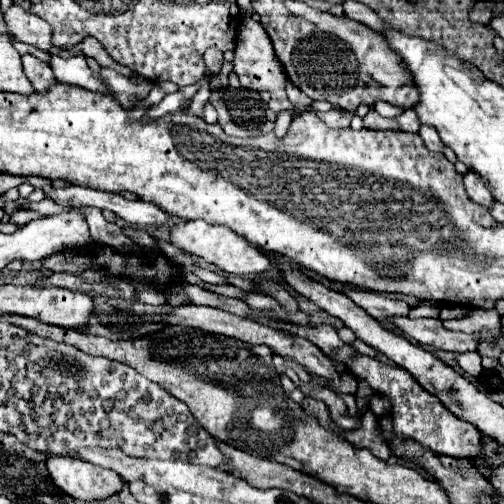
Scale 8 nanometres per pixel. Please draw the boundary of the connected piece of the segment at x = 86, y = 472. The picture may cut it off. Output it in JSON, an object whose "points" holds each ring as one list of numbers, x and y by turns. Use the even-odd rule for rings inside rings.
{"points":[[50,456,48,470,58,488,82,502,104,500,118,494,124,486,116,472,86,464,84,460,72,456]]}

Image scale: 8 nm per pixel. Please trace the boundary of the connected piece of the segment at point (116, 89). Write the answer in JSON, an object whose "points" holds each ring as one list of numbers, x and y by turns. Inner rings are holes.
{"points":[[101,68,100,74,102,80,110,86,110,90,114,94,118,94,116,98,122,104,122,108,126,108,126,110,132,108,138,100,146,98,148,92,150,92,150,88,152,88,152,84,148,80,142,80,142,82,134,84,130,78,123,77,112,69]]}

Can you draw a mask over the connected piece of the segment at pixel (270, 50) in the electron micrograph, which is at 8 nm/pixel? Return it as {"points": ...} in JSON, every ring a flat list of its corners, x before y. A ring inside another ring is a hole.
{"points":[[244,20,244,24,240,26,240,32,238,32,238,42,236,42,236,52,234,52,234,72,238,74,240,78,240,84,248,90,256,90,256,92,268,92,270,94,270,102,268,106,272,108,274,114,280,114,280,112,290,112,292,116,296,116,296,110,294,106,290,104,288,96,286,96,286,90,284,90,284,84,286,84,286,76,284,76,284,68,280,64,280,60,276,58,274,54,274,46,272,46,272,40,270,36,266,34,266,30,254,22,254,20]]}

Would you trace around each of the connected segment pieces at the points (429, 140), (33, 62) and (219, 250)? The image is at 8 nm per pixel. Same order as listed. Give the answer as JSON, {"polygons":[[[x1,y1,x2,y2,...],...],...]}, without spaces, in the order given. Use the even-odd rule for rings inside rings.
{"polygons":[[[422,125,419,130,419,135,424,141,426,147,432,152,442,152,444,144,441,141,438,132,432,126]],[[26,54,26,56,22,56,22,64,24,64,24,72,26,72,28,80,32,82,32,86,36,88,36,92,44,94,44,92,48,92,54,84,58,84,52,68,50,68,48,64,40,62,38,58]],[[192,220,192,222,180,222,170,228,170,242,180,248,182,252,194,254,204,258,208,264,214,264,218,270,234,276,250,276,250,274,262,274,266,268,272,266,272,262,260,254,258,248,254,248,248,240,232,232,230,228,224,226,212,226,202,220]]]}

